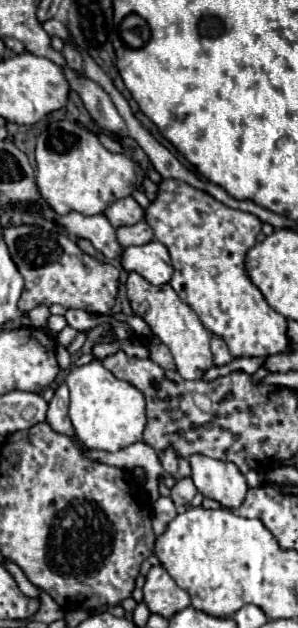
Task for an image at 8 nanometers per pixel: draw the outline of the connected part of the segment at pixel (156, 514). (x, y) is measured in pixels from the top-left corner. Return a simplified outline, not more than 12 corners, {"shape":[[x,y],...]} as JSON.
{"shape":[[169,497],[153,504],[152,527],[159,537],[177,515]]}

